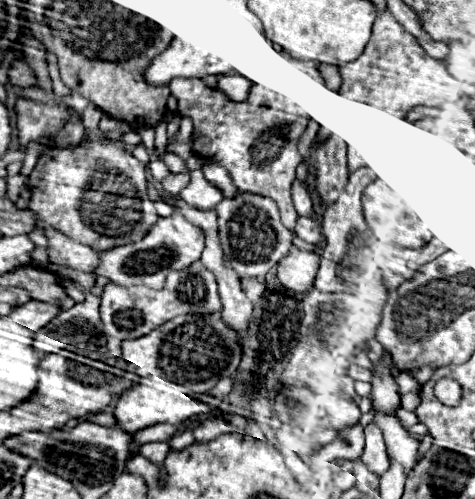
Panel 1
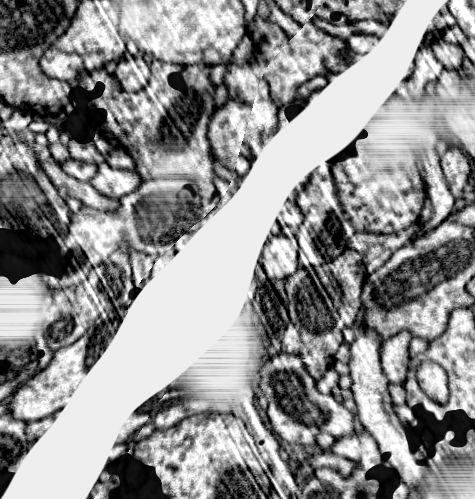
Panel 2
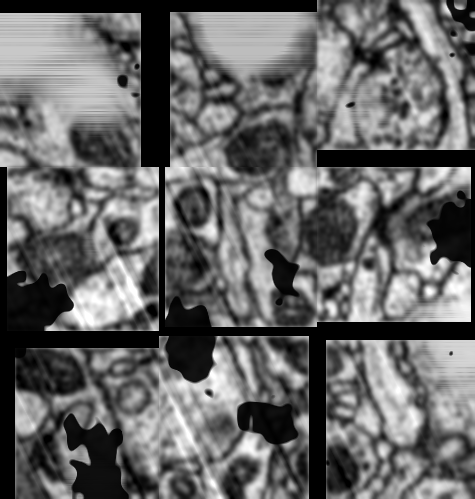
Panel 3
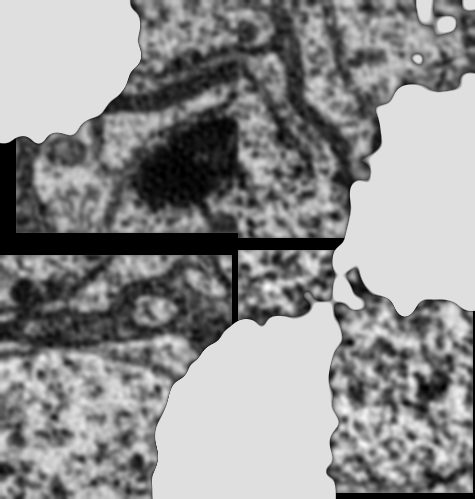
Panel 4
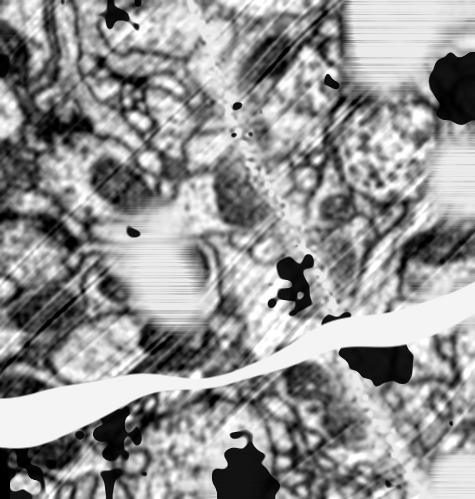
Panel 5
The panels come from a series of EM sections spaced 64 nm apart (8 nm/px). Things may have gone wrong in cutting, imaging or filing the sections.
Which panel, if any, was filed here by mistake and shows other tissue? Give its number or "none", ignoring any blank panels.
4

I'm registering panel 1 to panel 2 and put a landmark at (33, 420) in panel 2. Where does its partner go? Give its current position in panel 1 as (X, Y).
(128, 434)

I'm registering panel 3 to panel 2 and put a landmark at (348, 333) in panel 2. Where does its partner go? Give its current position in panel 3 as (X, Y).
(352, 268)

